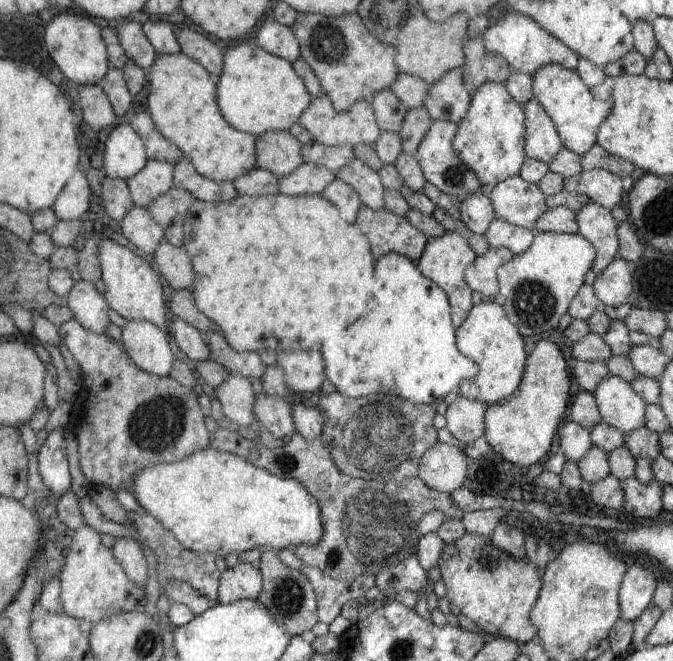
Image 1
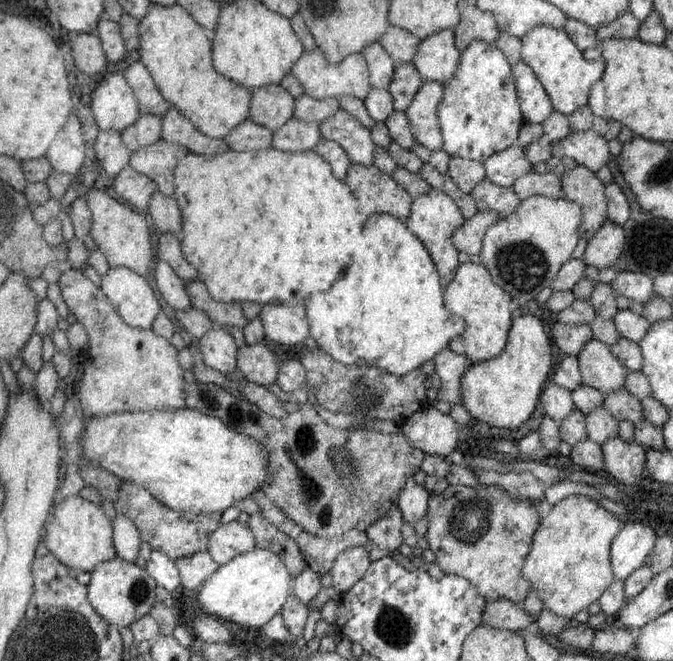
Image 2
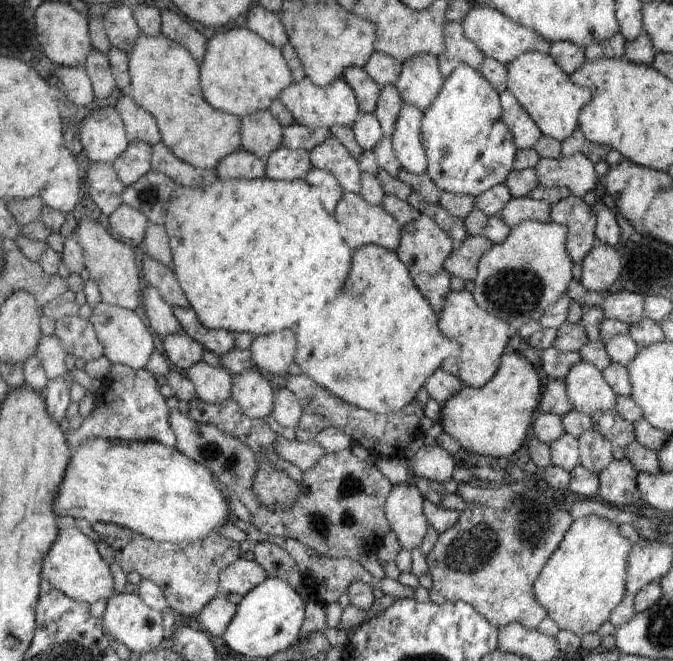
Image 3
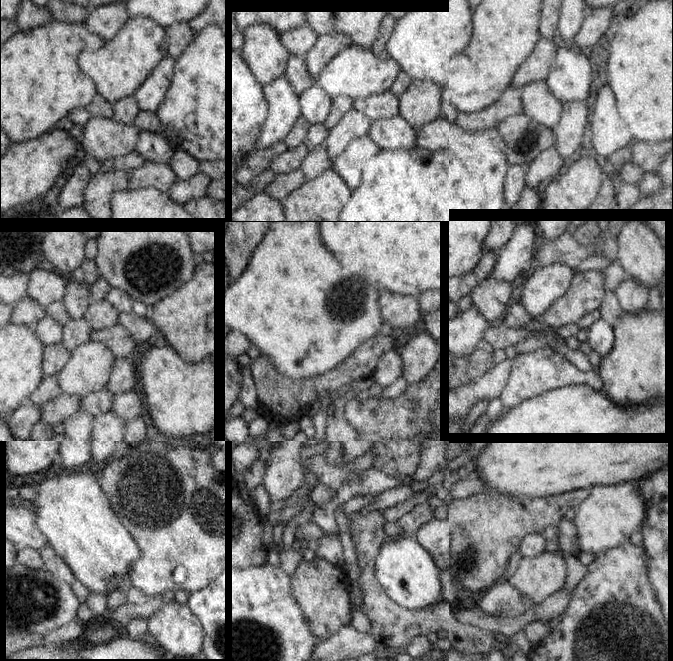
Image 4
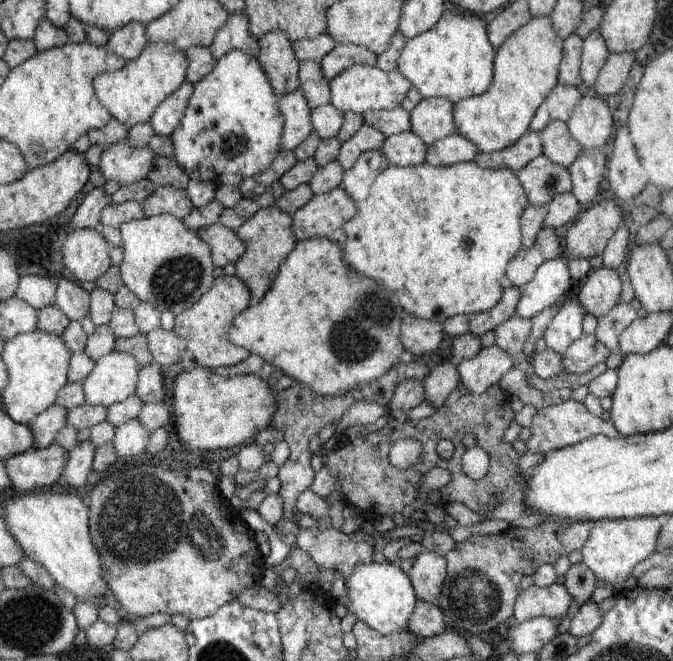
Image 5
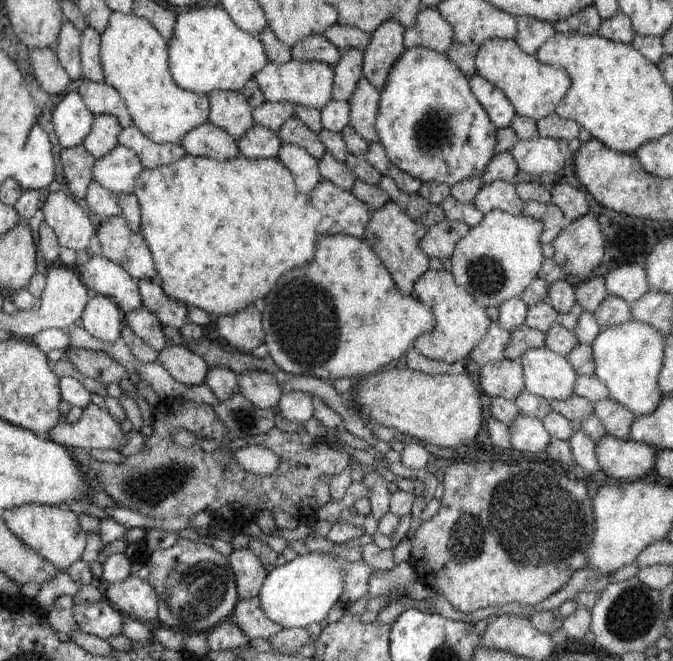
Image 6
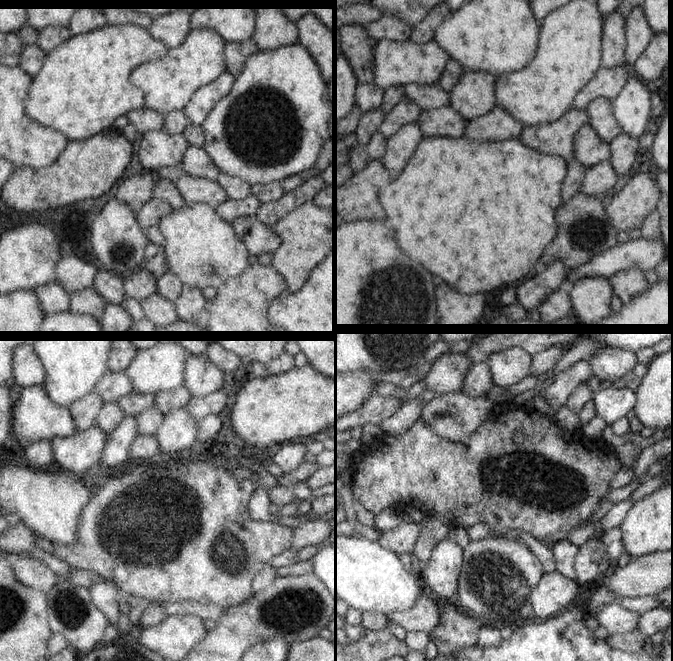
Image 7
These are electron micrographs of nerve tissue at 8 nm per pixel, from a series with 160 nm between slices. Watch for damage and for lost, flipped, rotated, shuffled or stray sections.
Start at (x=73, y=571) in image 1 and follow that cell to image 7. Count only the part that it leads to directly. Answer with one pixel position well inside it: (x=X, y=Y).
(x=662, y=521)

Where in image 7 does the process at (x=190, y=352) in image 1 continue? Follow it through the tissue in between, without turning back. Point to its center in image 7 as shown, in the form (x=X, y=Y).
(x=640, y=254)

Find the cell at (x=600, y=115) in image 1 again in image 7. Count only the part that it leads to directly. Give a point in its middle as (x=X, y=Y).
(x=167, y=84)

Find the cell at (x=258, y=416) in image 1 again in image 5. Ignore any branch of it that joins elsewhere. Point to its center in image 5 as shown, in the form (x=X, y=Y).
(x=444, y=379)

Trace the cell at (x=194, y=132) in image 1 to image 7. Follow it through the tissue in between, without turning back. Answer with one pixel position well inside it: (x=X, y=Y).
(x=566, y=55)

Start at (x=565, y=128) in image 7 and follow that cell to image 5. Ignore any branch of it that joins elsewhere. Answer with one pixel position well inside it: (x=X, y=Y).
(x=513, y=157)

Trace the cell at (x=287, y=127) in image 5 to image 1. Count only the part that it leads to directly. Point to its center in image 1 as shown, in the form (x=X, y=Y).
(x=441, y=165)

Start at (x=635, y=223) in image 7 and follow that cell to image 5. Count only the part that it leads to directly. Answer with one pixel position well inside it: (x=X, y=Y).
(x=585, y=240)

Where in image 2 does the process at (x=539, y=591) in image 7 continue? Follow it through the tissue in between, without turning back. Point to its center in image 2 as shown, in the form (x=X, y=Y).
(x=122, y=592)

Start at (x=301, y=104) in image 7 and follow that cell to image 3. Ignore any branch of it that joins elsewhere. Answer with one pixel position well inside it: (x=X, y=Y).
(x=470, y=151)

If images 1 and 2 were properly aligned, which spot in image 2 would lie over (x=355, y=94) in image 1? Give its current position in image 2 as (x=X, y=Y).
(x=357, y=59)

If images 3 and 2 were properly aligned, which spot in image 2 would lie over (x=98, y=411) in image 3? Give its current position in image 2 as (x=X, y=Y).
(x=93, y=370)

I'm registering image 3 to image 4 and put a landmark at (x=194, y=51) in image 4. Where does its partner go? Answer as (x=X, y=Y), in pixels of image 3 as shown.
(x=469, y=83)

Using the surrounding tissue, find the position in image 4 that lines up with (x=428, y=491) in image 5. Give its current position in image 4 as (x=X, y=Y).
(x=437, y=455)

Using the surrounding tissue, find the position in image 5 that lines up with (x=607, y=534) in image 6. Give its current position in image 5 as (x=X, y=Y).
(x=65, y=534)

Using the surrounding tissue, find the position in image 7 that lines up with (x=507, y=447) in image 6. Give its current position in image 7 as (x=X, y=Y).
(x=185, y=448)

